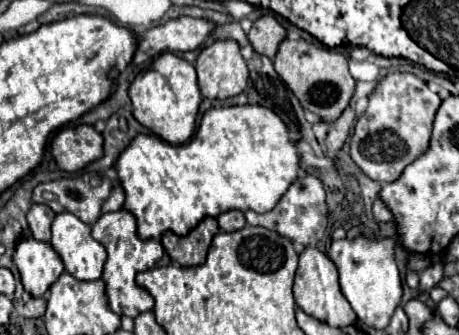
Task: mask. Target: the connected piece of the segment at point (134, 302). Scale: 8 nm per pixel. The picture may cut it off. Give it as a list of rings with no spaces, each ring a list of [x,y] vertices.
[[[120,209],[114,213],[102,213],[100,219],[92,225],[92,235],[108,251],[102,279],[106,281],[106,295],[108,295],[110,309],[118,315],[128,315],[128,317],[136,317],[144,311],[150,311],[154,307],[154,299],[152,295],[148,295],[144,287],[136,283],[136,273],[152,269],[160,261],[160,257],[164,255],[162,243],[158,239],[140,239],[136,217],[128,209]]]

